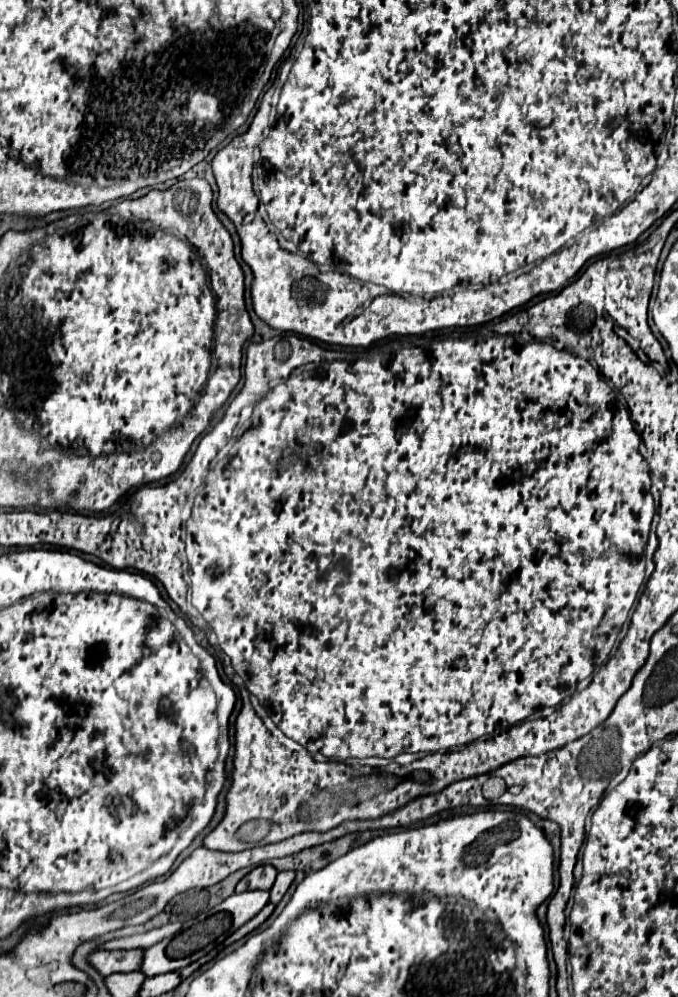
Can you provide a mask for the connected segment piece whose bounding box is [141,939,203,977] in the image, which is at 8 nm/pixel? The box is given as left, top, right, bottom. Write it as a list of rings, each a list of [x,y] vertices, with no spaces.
[[[163,939],[161,943],[145,949],[145,963],[141,967],[141,971],[147,975],[147,977],[155,977],[155,975],[163,975],[163,973],[169,973],[169,971],[177,971],[181,967],[187,967],[191,965],[193,961],[197,961],[199,957],[203,957],[203,953],[193,953],[185,959],[169,959],[165,949],[169,945],[171,939]]]

